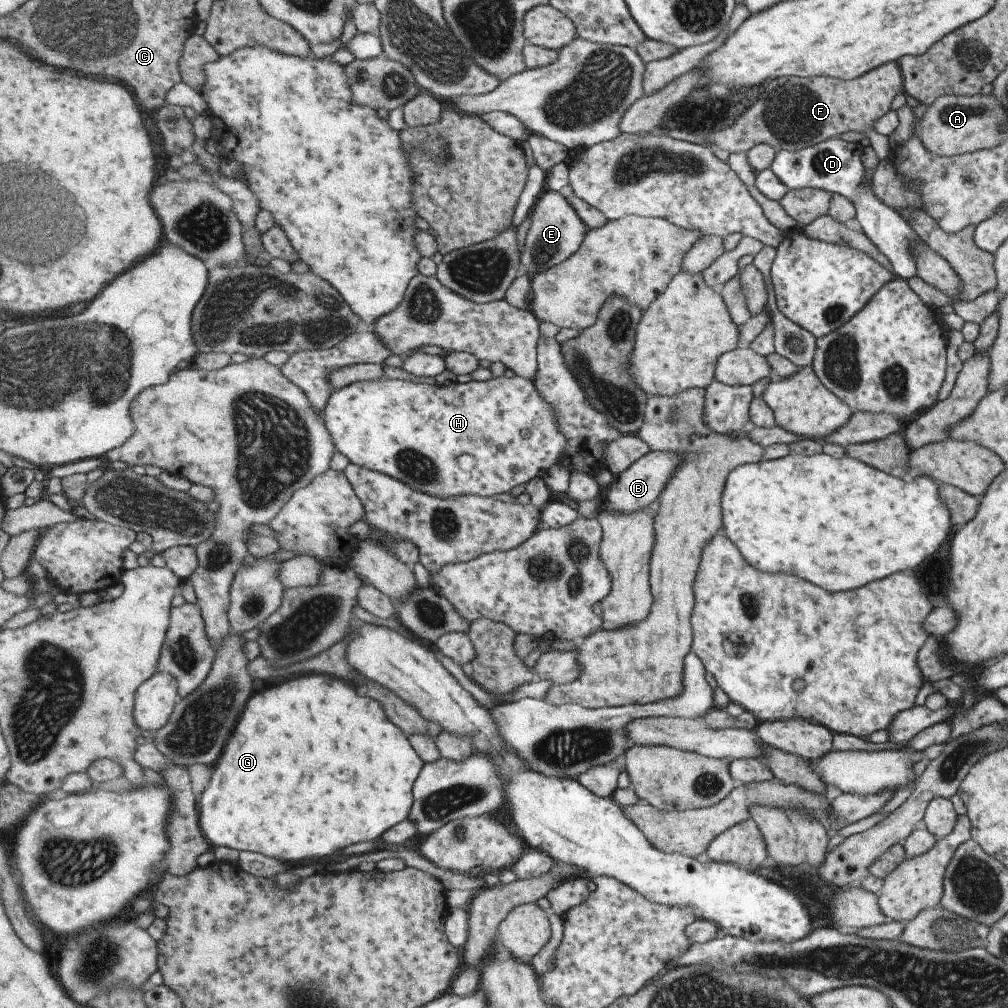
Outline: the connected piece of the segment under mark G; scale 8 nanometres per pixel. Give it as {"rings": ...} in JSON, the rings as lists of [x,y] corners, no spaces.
{"rings":[[[303,674],[297,678],[291,678],[277,686],[266,686],[255,692],[248,702],[249,708],[241,714],[241,720],[227,743],[225,752],[216,762],[208,787],[203,791],[200,806],[200,824],[204,835],[210,840],[212,846],[229,846],[241,851],[253,851],[256,853],[269,854],[275,858],[281,858],[283,862],[305,862],[305,860],[319,860],[329,858],[335,852],[366,840],[374,841],[382,838],[385,831],[395,827],[401,821],[407,821],[409,811],[414,803],[414,787],[421,771],[424,770],[425,762],[420,753],[413,748],[412,741],[401,728],[397,728],[389,716],[385,714],[385,708],[367,696],[361,696],[357,688],[351,682],[343,682],[339,678],[331,678],[325,674]]]}

